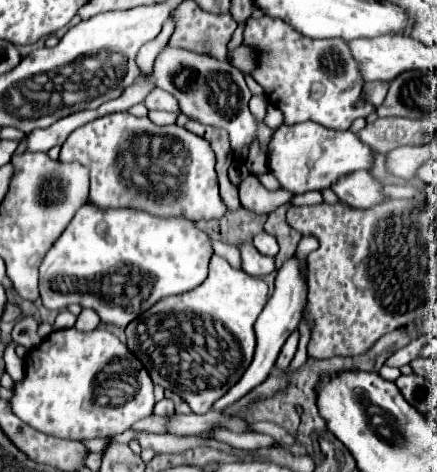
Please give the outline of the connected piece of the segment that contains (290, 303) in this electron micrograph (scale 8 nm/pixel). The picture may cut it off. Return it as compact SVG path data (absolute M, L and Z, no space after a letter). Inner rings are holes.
M294 255L290 259L286 259L282 263L282 267L278 269L276 281L274 281L274 293L268 299L264 311L260 313L260 317L254 323L254 333L256 333L256 351L254 351L254 359L250 363L250 367L246 369L246 375L242 375L242 379L224 395L214 403L216 411L224 411L228 405L236 403L238 399L242 399L244 395L248 395L254 387L258 387L260 383L264 383L264 379L270 375L270 371L274 369L276 357L282 349L282 345L286 343L288 335L292 335L298 329L304 305L306 305L306 295L308 295L308 279L306 279L306 265Z

